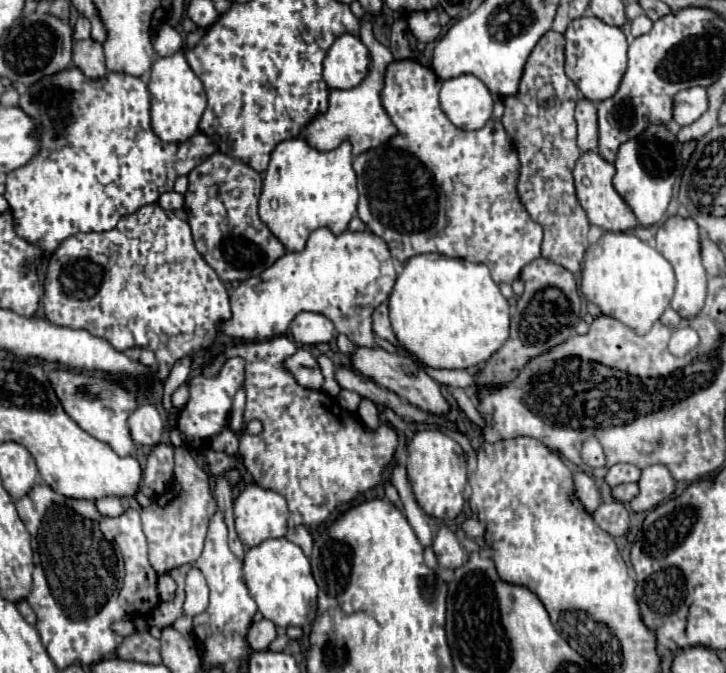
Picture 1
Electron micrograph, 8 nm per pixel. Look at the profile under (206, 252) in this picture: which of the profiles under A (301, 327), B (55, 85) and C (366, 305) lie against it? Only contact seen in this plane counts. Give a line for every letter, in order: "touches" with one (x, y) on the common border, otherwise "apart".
A: apart
B: touches (200, 161)
C: touches (262, 271)

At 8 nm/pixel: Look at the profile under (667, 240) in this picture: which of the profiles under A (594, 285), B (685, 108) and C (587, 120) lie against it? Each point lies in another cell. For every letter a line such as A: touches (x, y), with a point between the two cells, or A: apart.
A: touches (672, 270)
B: apart
C: apart

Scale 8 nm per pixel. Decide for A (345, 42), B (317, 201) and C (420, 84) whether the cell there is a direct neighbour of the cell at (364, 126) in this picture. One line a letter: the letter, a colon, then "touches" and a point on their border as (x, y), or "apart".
A: touches (353, 86)
B: touches (331, 148)
C: touches (386, 112)

